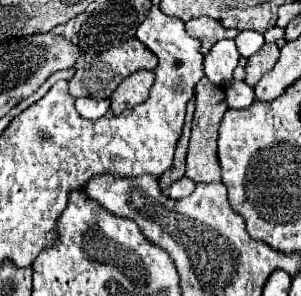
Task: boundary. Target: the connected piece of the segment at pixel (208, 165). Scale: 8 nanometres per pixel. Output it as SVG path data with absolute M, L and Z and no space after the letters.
M201 78L195 86L195 98L197 98L197 108L193 116L185 176L189 176L195 182L219 182L221 174L219 174L219 160L217 160L217 128L227 110L225 88L213 86L207 78Z

